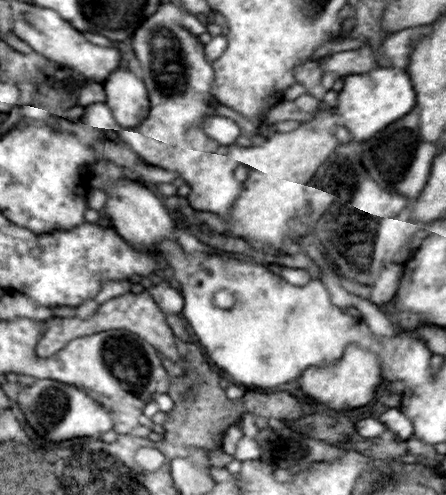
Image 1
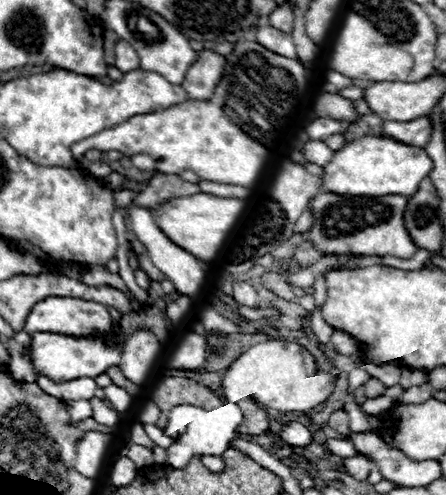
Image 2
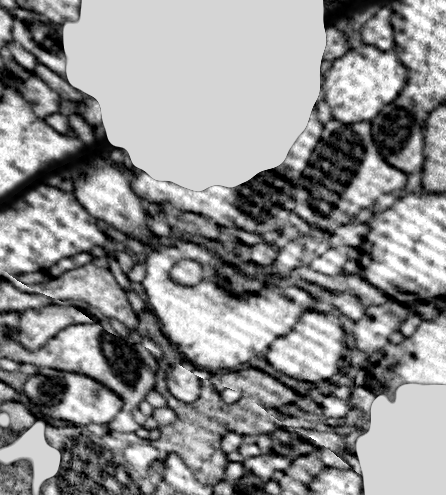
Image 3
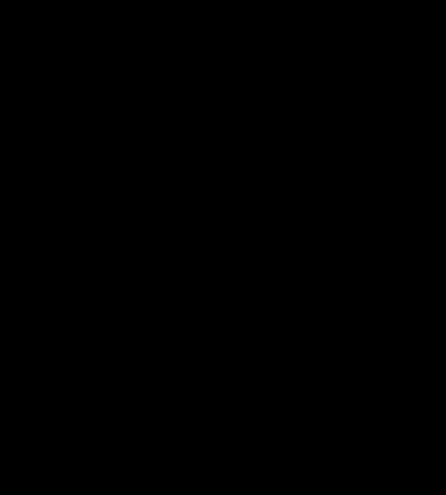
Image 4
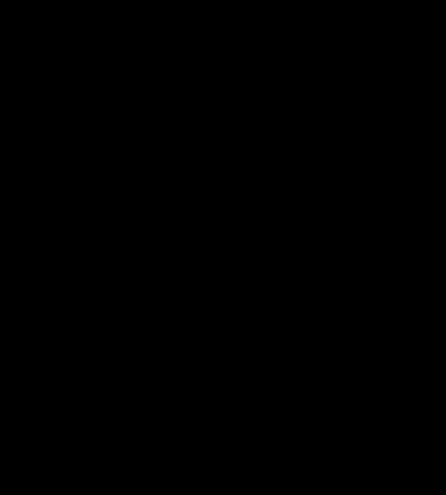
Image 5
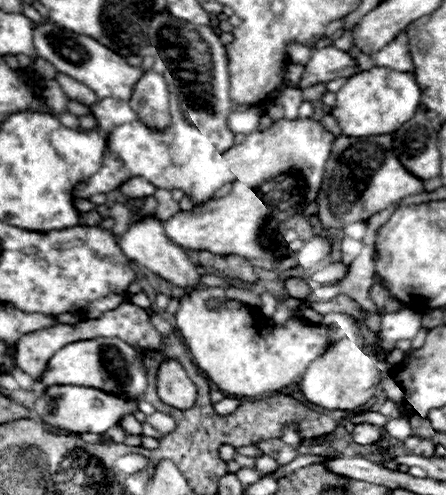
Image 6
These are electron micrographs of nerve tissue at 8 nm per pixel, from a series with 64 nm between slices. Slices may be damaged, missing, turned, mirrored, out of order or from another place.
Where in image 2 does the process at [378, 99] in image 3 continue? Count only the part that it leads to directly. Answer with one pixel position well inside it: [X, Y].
[377, 166]

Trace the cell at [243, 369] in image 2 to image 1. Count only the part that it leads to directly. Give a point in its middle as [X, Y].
[349, 386]

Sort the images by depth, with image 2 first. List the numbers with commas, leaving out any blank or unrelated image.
2, 6, 3, 1

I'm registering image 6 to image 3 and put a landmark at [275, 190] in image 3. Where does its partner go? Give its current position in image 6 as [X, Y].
[289, 200]

